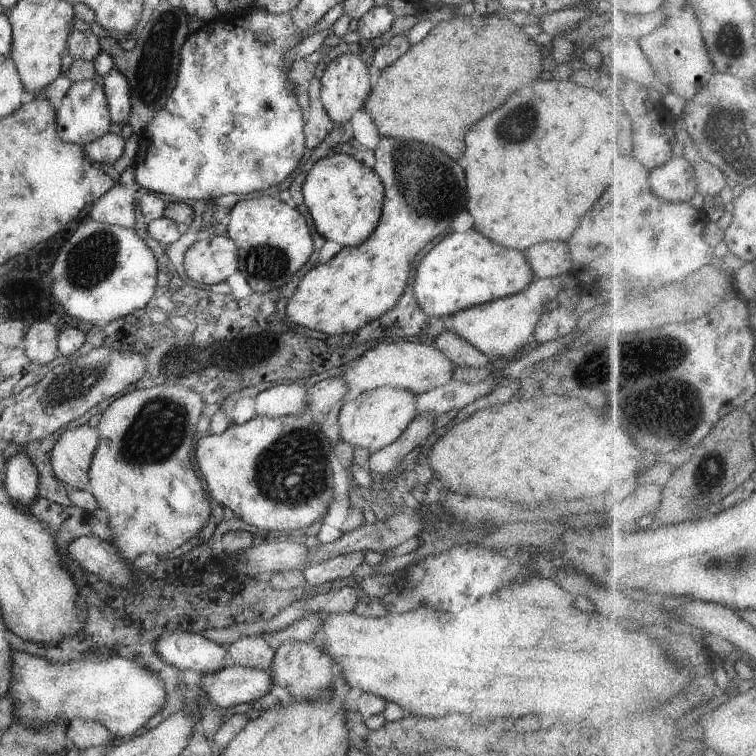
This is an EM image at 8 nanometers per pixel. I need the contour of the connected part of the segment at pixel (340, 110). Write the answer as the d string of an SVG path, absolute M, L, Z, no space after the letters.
M352 53L336 57L327 64L321 80L321 101L330 120L334 124L343 125L350 121L352 114L365 106L365 100L370 94L370 73L363 58Z

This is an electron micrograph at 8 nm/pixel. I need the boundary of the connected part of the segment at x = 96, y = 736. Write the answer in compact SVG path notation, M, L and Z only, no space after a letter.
M77 718L67 724L67 739L79 751L106 745L112 737L109 729L98 721Z

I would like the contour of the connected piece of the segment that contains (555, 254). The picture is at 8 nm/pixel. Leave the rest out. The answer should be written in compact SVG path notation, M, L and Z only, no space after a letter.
M546 241L529 246L524 254L536 278L568 275L573 269L572 255L567 241Z

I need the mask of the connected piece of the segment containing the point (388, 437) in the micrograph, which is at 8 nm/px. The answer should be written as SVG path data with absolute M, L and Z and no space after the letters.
M376 387L362 392L356 399L342 405L339 426L342 440L355 448L362 447L370 452L380 450L398 440L406 427L417 415L417 394L398 387Z

